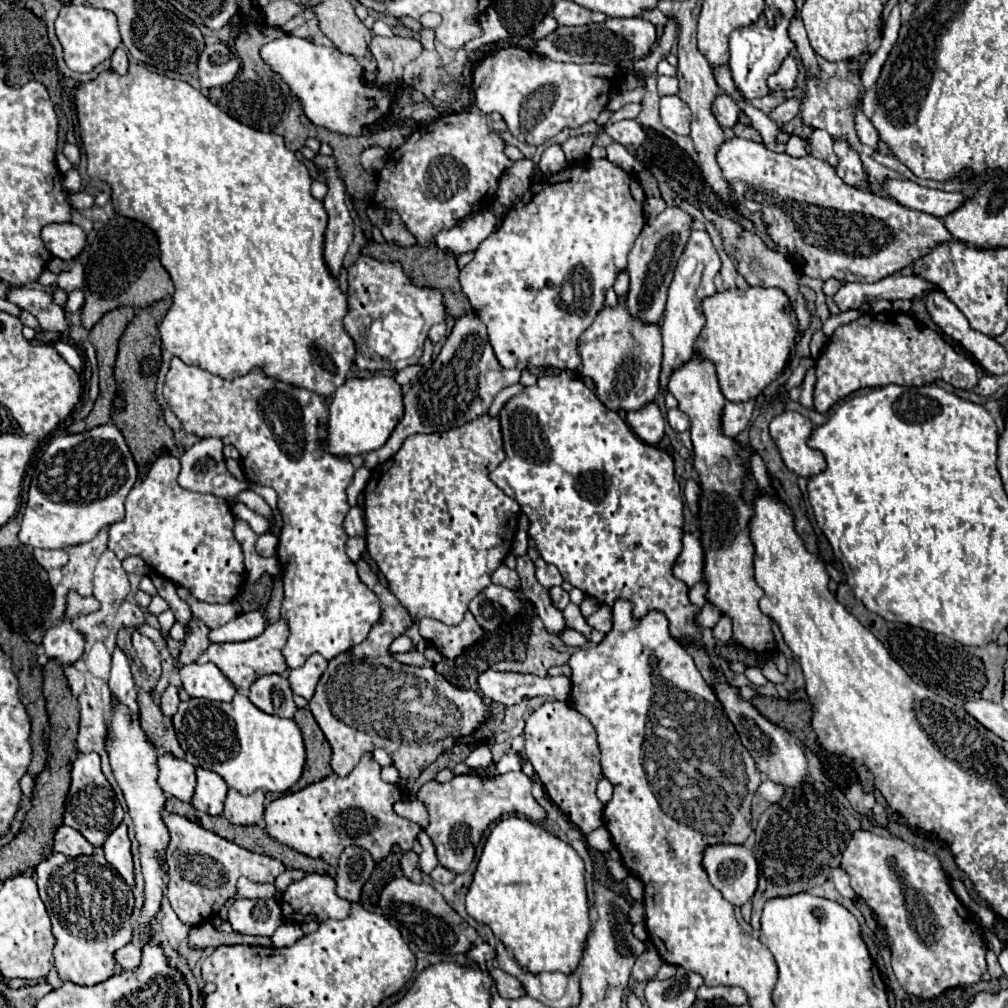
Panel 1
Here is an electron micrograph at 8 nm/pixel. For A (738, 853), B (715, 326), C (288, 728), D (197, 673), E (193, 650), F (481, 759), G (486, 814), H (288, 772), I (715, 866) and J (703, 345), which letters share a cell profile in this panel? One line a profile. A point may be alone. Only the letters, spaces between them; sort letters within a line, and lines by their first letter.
A I
B J
C H
D
E
F
G

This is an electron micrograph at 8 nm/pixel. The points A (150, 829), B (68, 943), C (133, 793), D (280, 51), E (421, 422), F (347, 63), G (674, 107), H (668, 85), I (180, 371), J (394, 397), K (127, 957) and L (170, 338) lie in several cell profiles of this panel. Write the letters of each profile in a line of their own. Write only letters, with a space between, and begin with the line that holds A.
A C
B
D F
E
G
H
I
J
K
L

